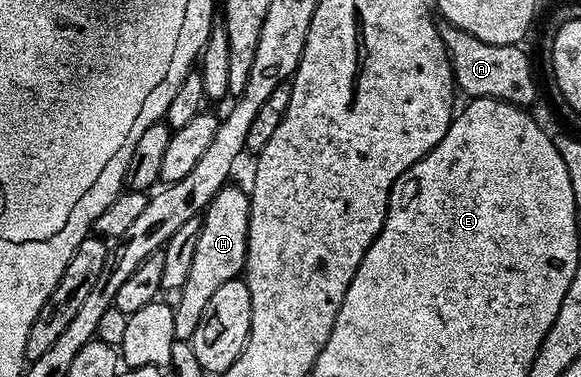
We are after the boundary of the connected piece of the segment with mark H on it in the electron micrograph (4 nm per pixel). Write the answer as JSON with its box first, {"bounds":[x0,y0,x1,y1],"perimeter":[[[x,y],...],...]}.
{"bounds":[174,184,250,342],"perimeter":[[[229,184],[220,189],[212,203],[205,208],[200,218],[198,244],[194,247],[194,261],[190,264],[190,276],[186,276],[186,284],[180,287],[178,297],[174,302],[174,339],[177,342],[188,342],[194,336],[194,328],[198,328],[198,320],[202,320],[202,312],[206,312],[206,304],[210,304],[210,296],[214,296],[217,288],[222,288],[230,280],[240,278],[244,273],[244,261],[248,251],[248,225],[250,224],[249,191],[235,184]]]}

